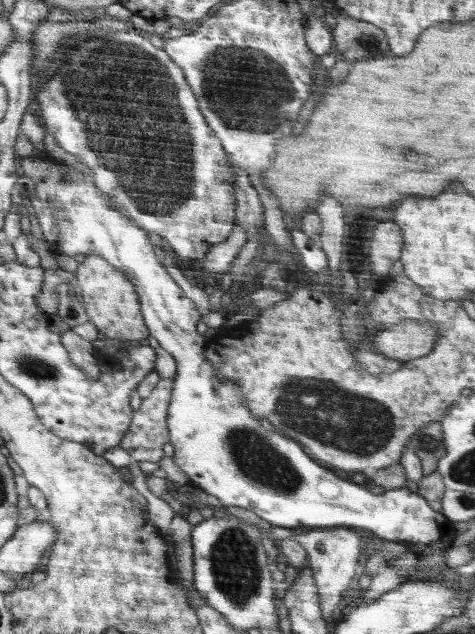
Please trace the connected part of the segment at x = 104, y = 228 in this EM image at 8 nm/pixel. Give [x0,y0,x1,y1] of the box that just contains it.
[27,155,456,558]

